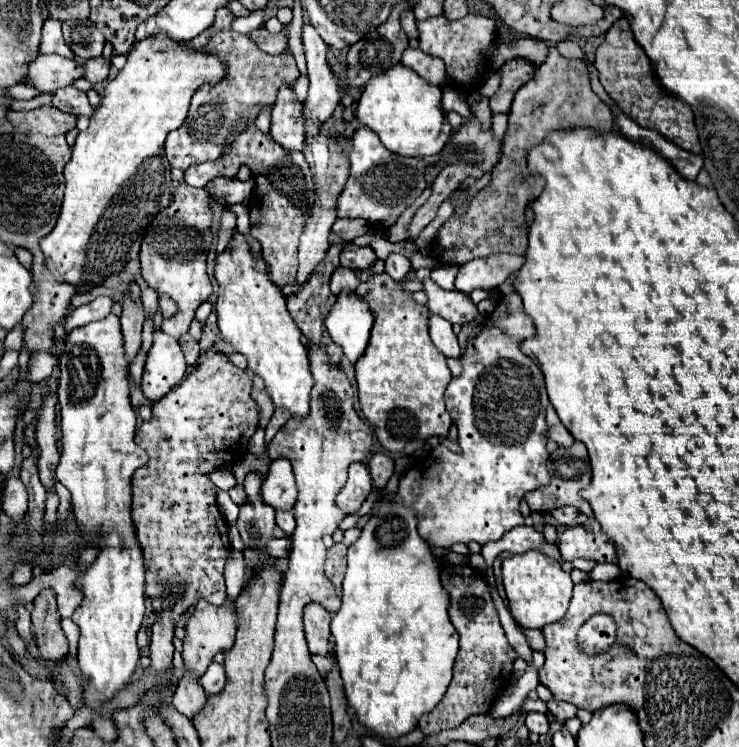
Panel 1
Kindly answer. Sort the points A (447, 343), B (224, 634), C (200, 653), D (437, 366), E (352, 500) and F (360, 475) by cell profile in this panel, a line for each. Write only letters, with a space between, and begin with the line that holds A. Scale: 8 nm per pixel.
A
B C
D
E F

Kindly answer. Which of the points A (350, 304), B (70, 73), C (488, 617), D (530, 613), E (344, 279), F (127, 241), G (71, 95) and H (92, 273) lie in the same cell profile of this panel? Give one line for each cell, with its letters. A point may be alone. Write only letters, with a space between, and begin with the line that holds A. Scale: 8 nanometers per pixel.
A
B
C
D
E
F H
G

